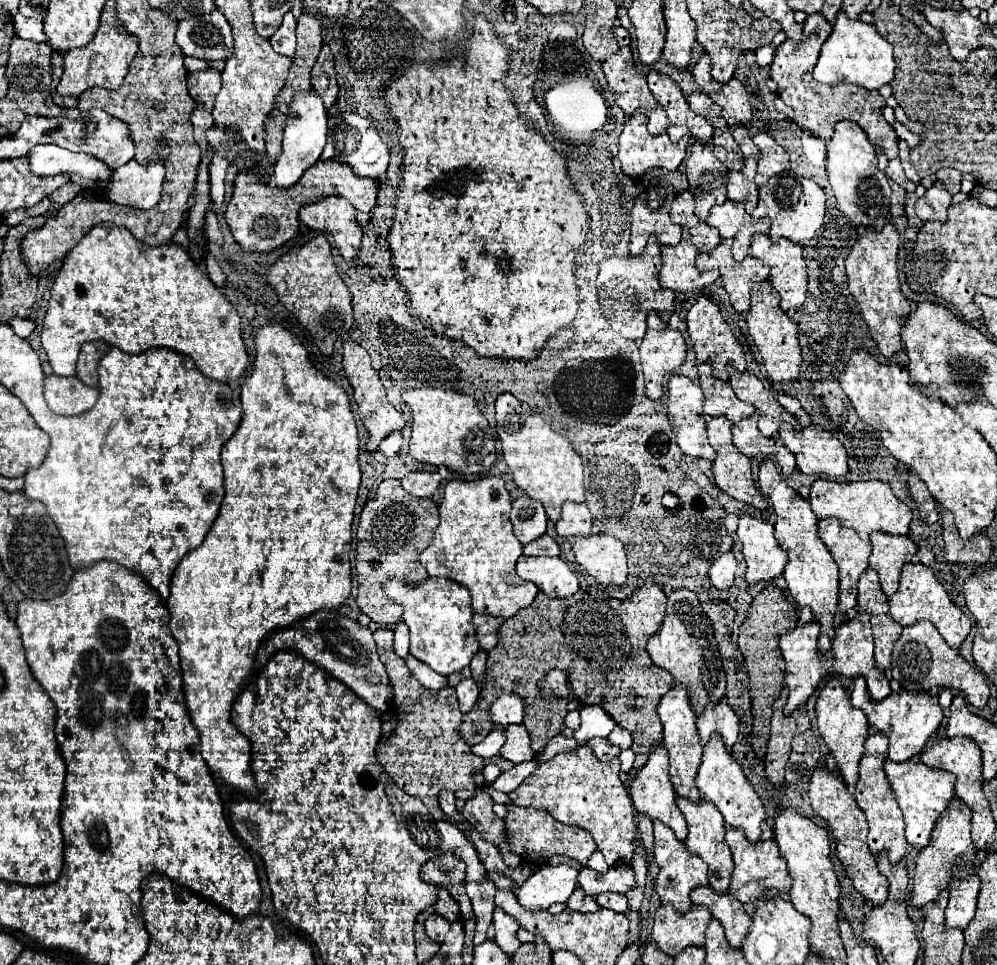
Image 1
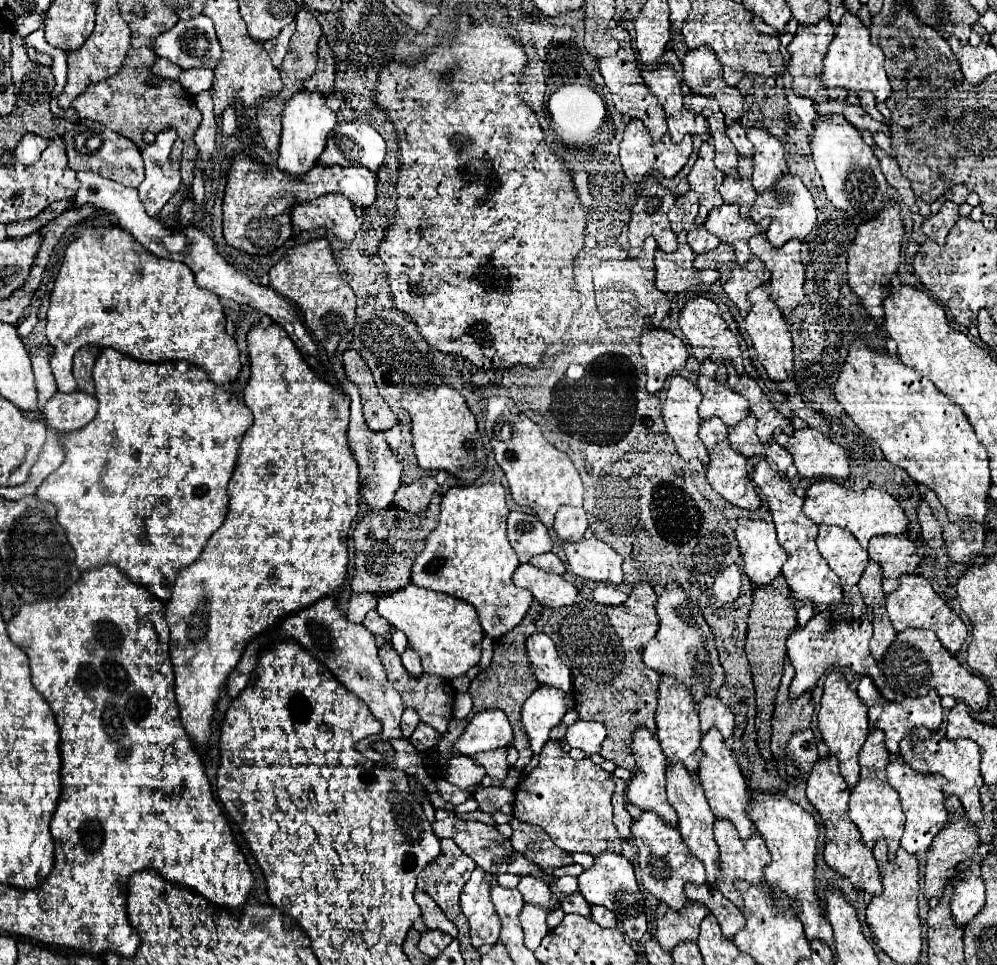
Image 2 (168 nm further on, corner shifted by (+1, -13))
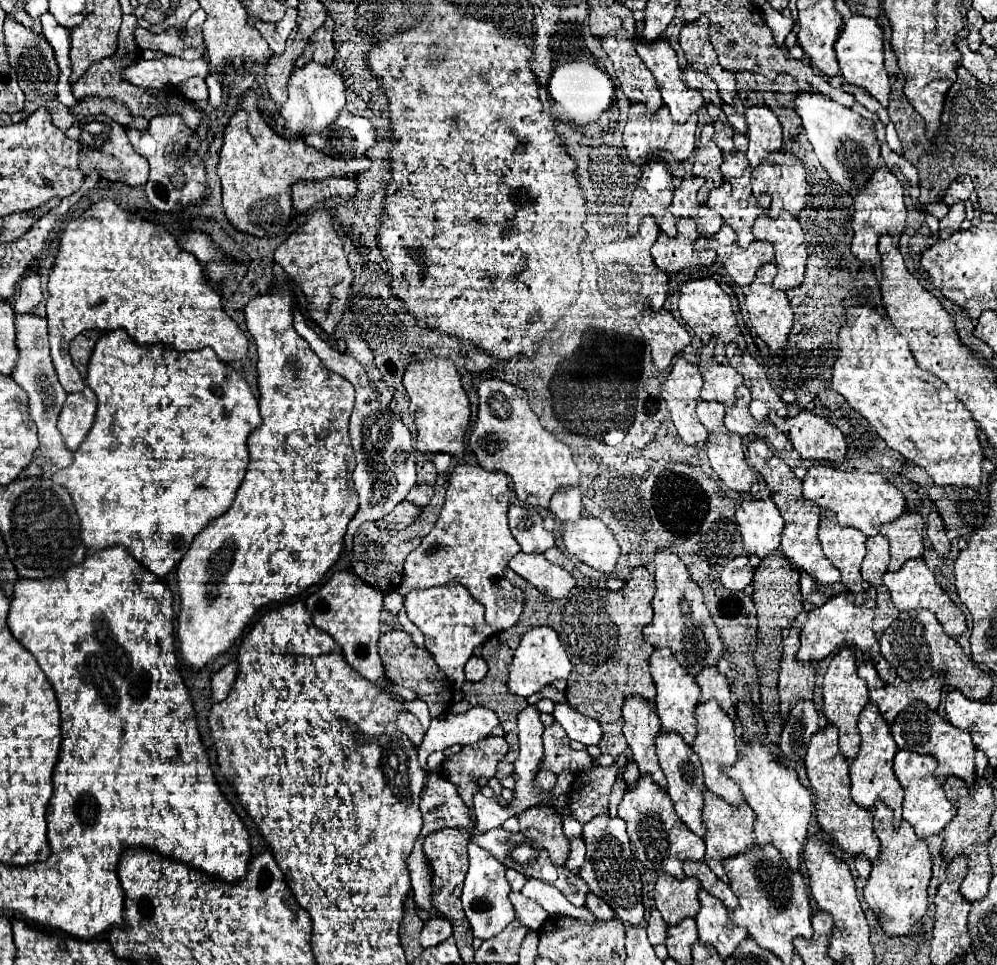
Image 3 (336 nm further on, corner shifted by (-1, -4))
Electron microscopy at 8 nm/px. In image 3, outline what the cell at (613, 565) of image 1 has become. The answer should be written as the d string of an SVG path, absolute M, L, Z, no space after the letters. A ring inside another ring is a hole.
M582 517L578 521L566 523L562 531L566 551L576 555L582 563L612 573L620 547L610 533L610 529L596 517Z

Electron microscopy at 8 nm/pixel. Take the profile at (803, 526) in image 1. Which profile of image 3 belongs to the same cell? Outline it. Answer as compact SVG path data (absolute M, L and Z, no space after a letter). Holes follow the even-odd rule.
M756 439L748 445L748 461L750 465L766 479L766 485L770 489L772 501L776 503L778 511L784 517L784 529L782 529L782 551L792 561L792 565L800 571L806 571L814 575L820 583L836 583L840 579L838 569L826 559L822 553L822 547L818 543L818 521L820 521L820 507L812 501L806 501L802 497L802 481L794 475L794 471L778 459L764 439Z

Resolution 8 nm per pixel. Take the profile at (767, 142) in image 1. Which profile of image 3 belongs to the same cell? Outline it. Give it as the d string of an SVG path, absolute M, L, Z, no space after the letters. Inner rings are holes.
M766 105L748 107L746 121L750 139L746 157L750 165L756 167L770 151L778 151L782 147L782 127L778 117Z

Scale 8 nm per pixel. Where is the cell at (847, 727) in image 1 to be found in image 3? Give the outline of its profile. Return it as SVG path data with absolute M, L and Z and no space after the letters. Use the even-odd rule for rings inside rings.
M844 647L840 649L834 659L828 665L828 671L824 675L824 705L822 711L828 717L828 721L832 725L838 727L840 731L840 751L846 759L852 759L858 749L860 749L860 735L858 735L858 715L864 709L864 705L868 703L868 689L866 689L866 681L858 677L856 673L856 661L854 661L854 649L852 647Z

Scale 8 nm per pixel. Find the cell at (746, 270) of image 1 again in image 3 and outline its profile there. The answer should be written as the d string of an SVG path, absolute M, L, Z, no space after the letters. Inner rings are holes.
M722 225L716 235L700 235L694 241L694 247L714 249L730 277L742 289L746 289L754 281L754 275L762 263L774 261L774 249L768 241L752 241L746 249L742 249L730 225Z

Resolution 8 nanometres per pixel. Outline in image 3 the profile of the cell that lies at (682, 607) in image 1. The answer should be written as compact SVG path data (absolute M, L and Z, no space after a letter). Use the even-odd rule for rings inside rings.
M668 547L658 549L654 555L654 577L656 595L652 599L654 619L644 627L644 639L654 647L668 647L678 663L690 673L698 675L704 667L716 665L722 657L722 639L714 621L704 605L704 595L700 585L692 579L686 563Z

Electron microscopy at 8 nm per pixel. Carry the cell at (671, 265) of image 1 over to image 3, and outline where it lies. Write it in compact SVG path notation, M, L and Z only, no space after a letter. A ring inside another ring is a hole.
M676 219L678 235L668 237L660 231L658 241L652 245L652 259L654 263L666 273L678 273L690 265L701 265L703 261L713 263L717 254L713 250L697 251L693 243L698 237L694 219Z

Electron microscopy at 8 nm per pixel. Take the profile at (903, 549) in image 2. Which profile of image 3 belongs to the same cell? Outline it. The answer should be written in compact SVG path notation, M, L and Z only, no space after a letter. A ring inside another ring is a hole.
M906 511L896 521L882 525L882 535L890 541L890 565L888 571L898 571L908 559L922 557L924 553L924 521L922 515Z

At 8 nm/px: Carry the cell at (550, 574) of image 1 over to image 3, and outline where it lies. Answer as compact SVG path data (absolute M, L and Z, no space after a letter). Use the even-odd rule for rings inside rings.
M518 553L510 559L508 563L520 577L530 581L540 593L552 597L552 599L562 599L566 597L576 581L574 577L564 571L562 567L550 563L544 555L528 555L528 553Z

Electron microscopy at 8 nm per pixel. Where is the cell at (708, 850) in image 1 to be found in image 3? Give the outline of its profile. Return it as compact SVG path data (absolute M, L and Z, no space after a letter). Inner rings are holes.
M660 731L656 735L656 755L658 755L658 763L668 779L668 795L674 803L674 809L678 813L678 817L688 825L688 829L700 837L704 837L704 829L702 827L702 789L704 789L704 777L702 777L702 767L700 767L700 759L698 755L692 751L690 745L684 743L684 739L674 733L674 731Z

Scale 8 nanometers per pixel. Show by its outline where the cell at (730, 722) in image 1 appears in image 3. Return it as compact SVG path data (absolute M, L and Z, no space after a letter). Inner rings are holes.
M706 667L706 671L696 675L696 683L700 685L700 699L716 699L718 705L728 711L732 707L732 693L726 677L718 673L716 667Z

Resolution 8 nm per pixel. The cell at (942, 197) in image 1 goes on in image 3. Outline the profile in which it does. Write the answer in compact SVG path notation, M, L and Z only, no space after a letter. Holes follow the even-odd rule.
M956 203L950 207L950 213L940 221L940 239L948 239L954 235L964 221L964 203Z

